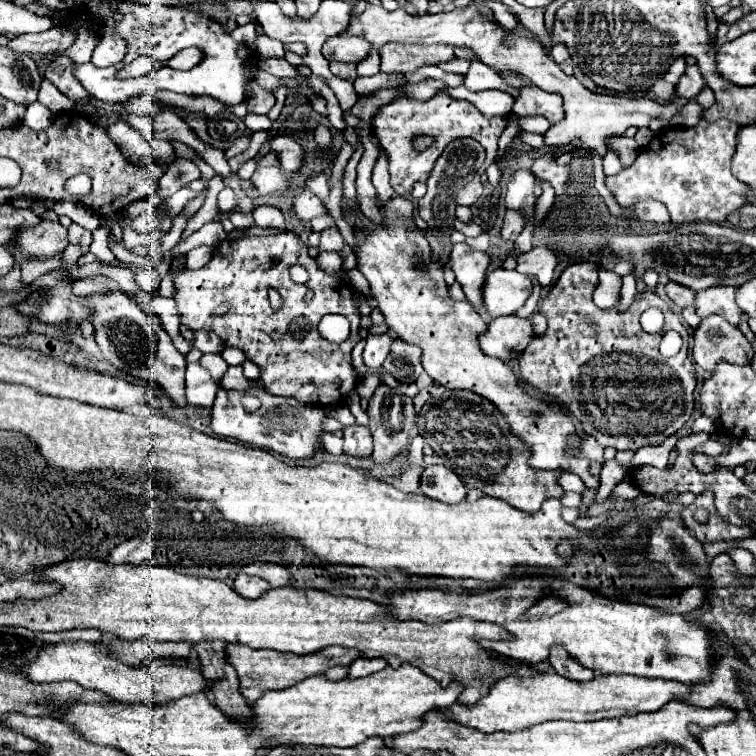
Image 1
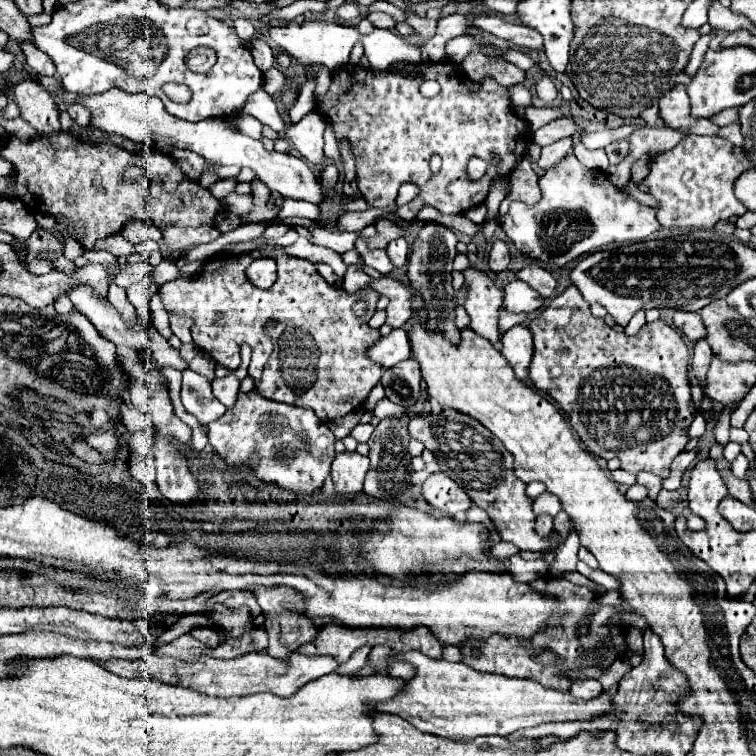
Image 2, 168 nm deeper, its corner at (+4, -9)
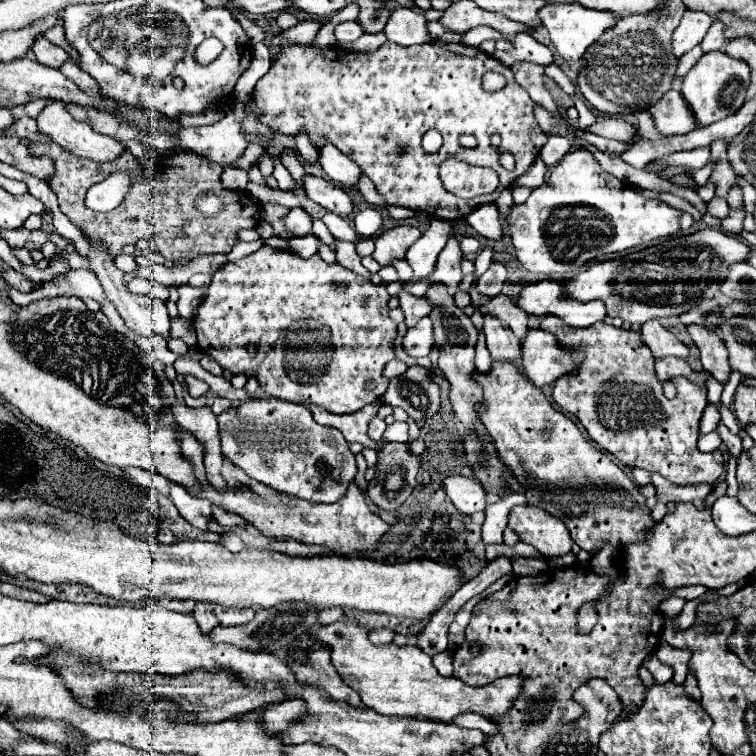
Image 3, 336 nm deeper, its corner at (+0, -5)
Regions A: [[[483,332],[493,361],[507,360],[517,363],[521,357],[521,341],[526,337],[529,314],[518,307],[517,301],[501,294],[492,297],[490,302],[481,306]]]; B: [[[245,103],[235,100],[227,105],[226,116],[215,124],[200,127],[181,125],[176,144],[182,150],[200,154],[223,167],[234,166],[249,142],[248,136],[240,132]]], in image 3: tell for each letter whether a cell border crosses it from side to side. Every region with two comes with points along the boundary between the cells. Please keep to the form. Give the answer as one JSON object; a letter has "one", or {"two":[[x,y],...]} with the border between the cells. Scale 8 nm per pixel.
{"A":{"two":[[483,315],[489,313],[498,317],[521,340]]},"B":"one"}

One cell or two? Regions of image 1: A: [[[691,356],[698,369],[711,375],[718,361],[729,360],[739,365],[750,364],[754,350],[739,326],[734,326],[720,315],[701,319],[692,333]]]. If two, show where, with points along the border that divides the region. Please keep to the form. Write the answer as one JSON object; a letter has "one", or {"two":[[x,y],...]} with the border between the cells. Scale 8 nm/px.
{"A":"one"}

